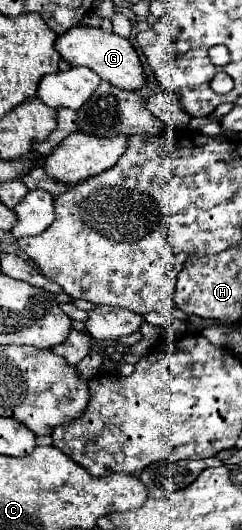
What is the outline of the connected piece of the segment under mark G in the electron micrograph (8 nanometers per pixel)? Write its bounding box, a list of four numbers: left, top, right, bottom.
[55,26,145,90]

